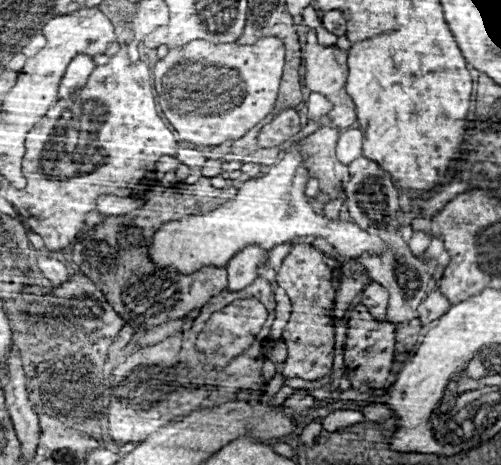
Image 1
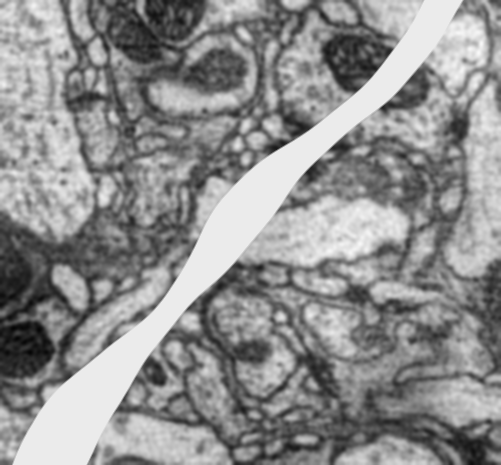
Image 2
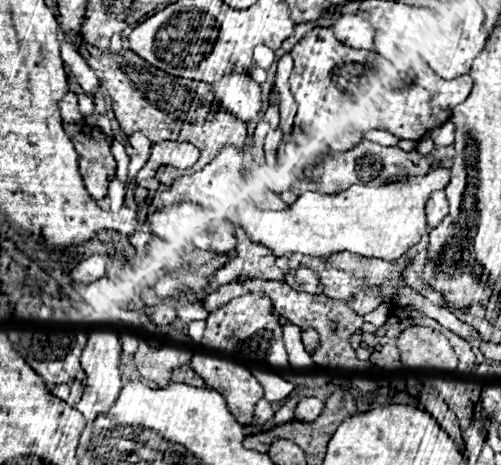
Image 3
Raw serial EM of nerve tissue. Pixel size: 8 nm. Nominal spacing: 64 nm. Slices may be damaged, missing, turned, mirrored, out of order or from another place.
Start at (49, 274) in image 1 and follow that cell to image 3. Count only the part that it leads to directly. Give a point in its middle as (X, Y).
(437, 208)

